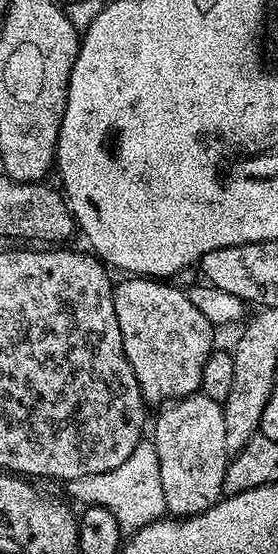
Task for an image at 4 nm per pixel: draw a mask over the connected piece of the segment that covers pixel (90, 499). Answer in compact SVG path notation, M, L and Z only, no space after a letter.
M150 440L136 444L136 448L132 448L132 456L128 456L124 464L112 468L112 472L71 482L68 490L71 490L82 504L108 508L108 512L116 516L116 524L120 524L123 535L126 536L159 521L166 514L164 484L160 484L160 456L156 452L153 441Z

